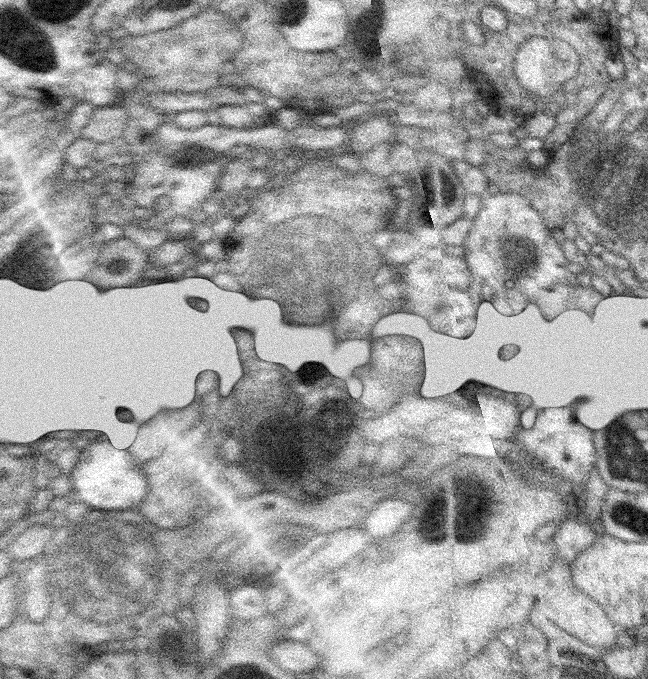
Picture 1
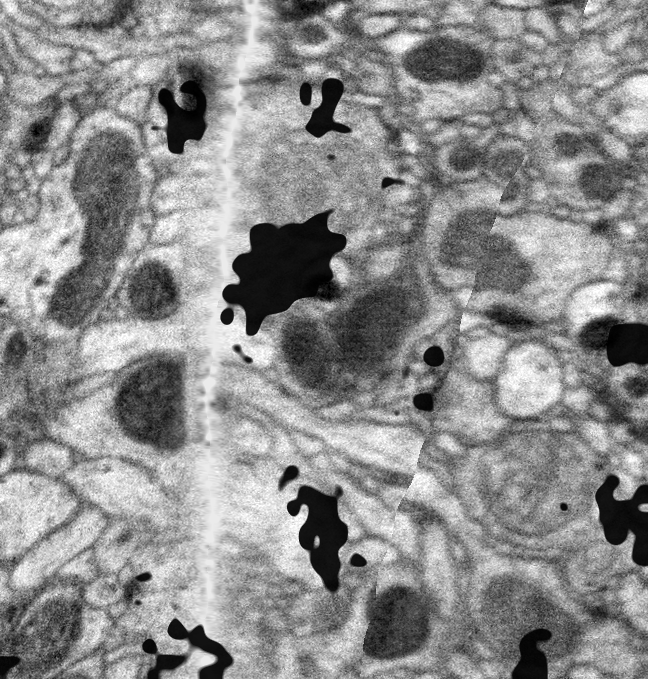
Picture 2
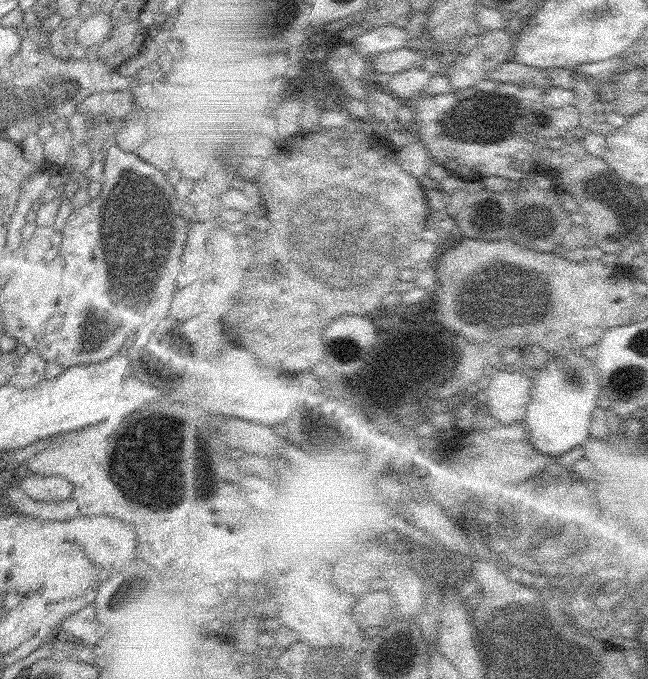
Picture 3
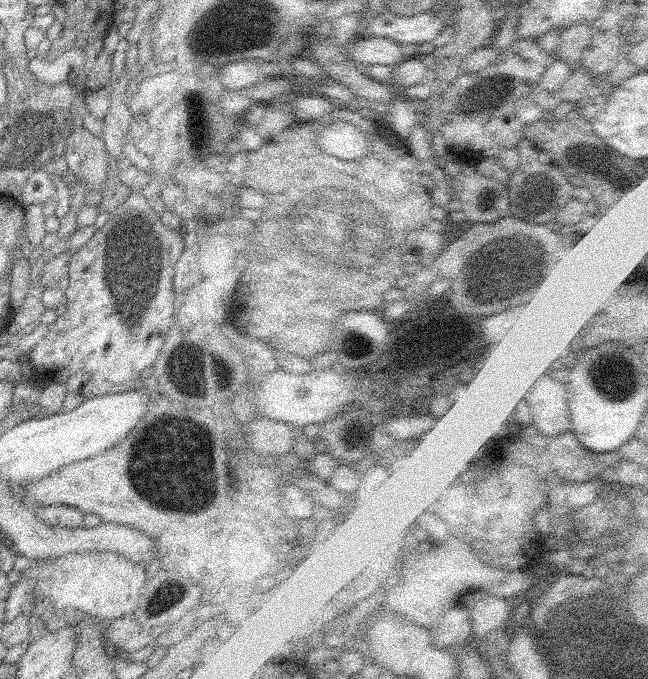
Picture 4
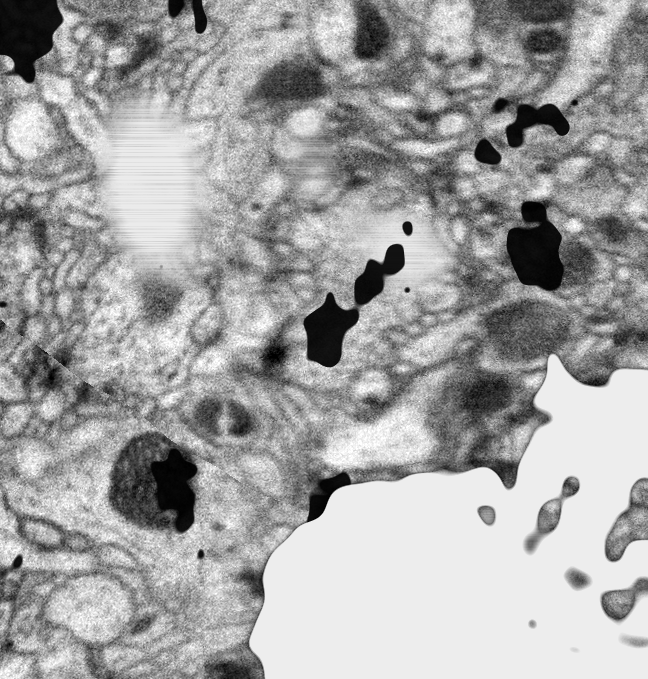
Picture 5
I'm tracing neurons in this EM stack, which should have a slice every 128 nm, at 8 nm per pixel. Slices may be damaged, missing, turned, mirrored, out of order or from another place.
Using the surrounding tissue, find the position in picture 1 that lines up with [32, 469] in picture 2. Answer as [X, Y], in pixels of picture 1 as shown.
[601, 539]

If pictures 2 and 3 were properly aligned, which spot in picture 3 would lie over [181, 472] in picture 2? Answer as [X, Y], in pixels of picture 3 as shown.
[180, 536]

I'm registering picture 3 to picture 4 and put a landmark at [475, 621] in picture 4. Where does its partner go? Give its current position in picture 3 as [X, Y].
[412, 608]

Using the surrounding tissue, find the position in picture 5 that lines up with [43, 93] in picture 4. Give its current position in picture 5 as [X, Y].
[83, 121]

